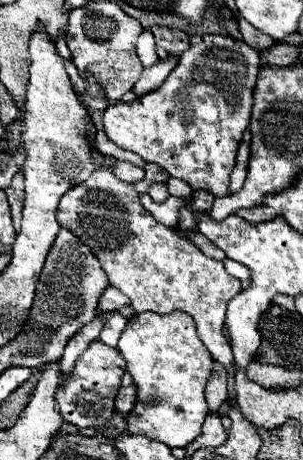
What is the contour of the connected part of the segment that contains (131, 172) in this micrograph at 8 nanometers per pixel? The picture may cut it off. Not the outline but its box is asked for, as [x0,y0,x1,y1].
[115,161,145,183]

